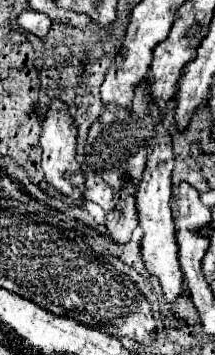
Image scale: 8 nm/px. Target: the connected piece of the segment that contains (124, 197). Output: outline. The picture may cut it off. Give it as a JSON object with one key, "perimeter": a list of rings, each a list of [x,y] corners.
{"perimeter":[[[127,182],[127,186],[115,194],[117,202],[119,202],[117,210],[109,212],[105,218],[109,236],[117,244],[127,244],[131,238],[131,232],[137,226],[137,208],[135,208],[135,198],[131,192],[133,192],[133,186]]]}

